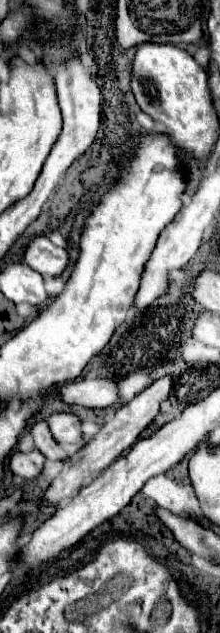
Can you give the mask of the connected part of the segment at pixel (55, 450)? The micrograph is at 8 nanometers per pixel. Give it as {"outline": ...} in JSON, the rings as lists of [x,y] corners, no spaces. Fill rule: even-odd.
{"outline":[[[38,421],[32,425],[32,437],[34,437],[34,443],[36,447],[48,457],[48,459],[54,459],[54,461],[66,461],[68,459],[68,453],[56,443],[56,439],[50,435],[50,429],[48,429],[48,423],[46,421]]]}

